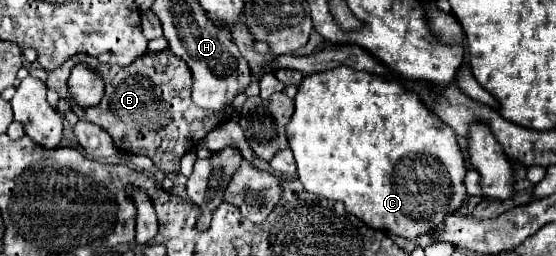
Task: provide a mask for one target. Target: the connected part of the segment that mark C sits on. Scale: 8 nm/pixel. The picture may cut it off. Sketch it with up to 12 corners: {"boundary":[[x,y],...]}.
{"boundary":[[307,75],[303,187],[413,239],[465,201],[457,135],[399,81]]}

